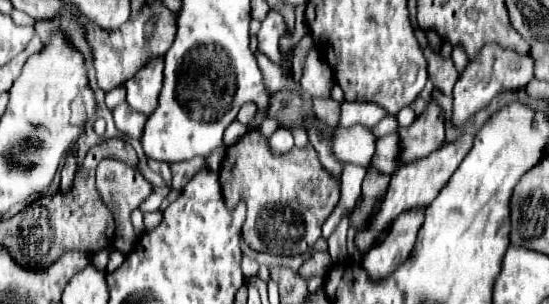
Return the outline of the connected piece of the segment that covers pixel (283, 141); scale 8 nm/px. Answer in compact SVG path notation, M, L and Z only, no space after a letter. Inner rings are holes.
M279 127L277 133L273 133L269 137L269 143L271 143L271 149L275 153L289 153L293 149L293 135L287 129Z

